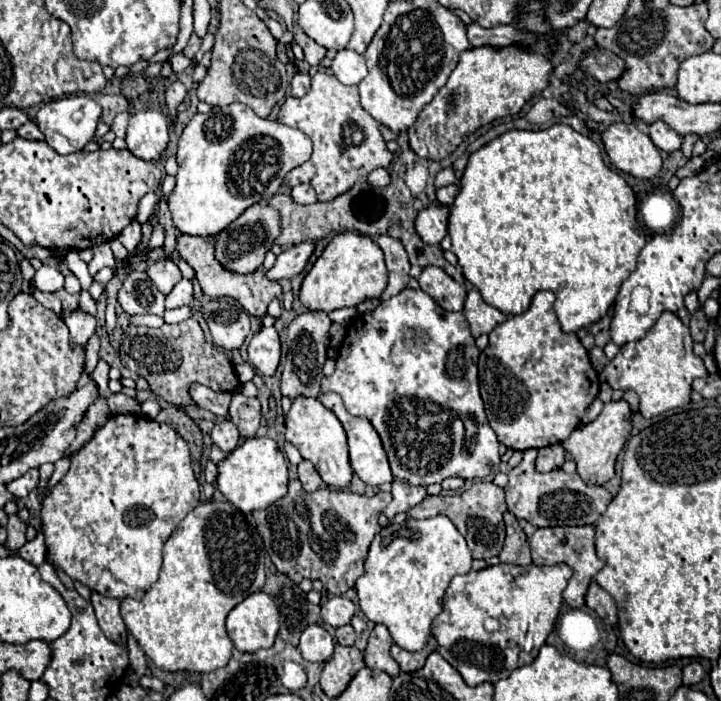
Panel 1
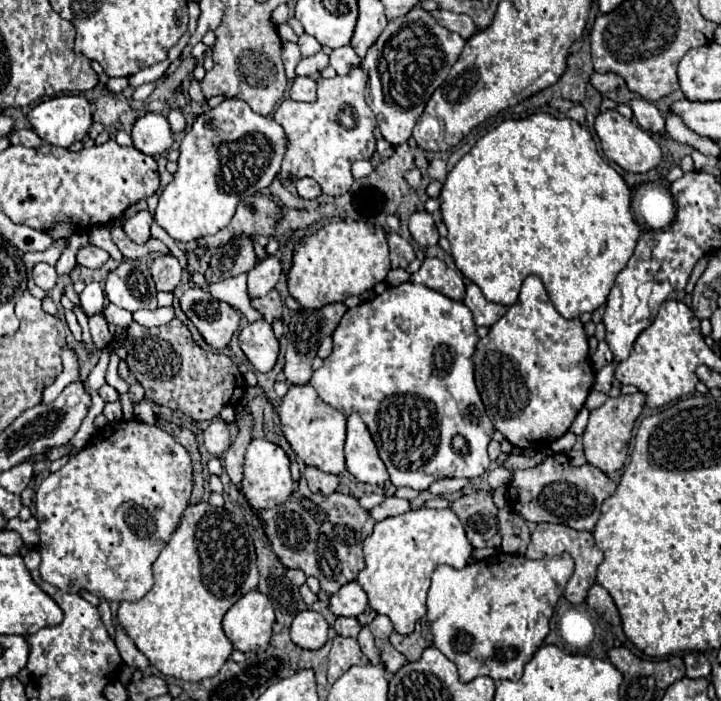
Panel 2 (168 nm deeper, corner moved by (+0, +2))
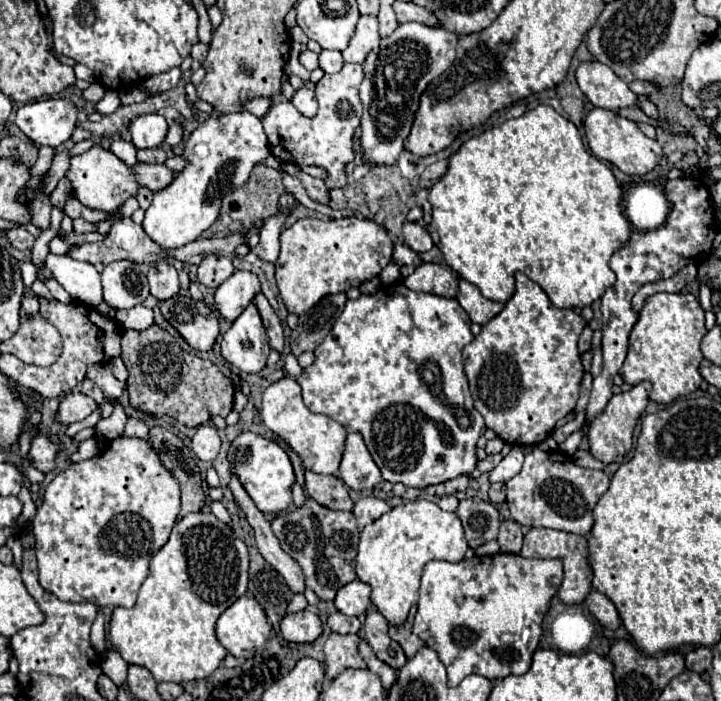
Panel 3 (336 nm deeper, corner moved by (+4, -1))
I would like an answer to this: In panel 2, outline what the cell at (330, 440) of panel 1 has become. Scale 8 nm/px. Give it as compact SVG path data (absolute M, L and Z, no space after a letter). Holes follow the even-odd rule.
M290 385L288 393L282 397L278 407L280 429L296 455L312 467L318 467L326 473L340 475L346 469L344 463L344 439L346 439L346 417L328 407L314 391L312 385Z

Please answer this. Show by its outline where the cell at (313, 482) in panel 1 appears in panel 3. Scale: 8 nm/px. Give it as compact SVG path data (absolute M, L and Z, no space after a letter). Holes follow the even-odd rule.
M306 472L306 494L332 510L352 510L354 506L344 482L338 476Z

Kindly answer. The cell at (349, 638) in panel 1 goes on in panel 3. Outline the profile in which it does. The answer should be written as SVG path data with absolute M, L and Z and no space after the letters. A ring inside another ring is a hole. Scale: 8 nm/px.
M334 612L328 616L328 626L336 634L356 634L360 630L360 620L344 616L340 612Z

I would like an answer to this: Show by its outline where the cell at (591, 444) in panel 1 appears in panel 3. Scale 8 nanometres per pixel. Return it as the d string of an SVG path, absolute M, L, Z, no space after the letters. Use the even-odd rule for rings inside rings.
M640 382L632 390L612 396L610 402L606 404L606 408L592 420L586 436L588 436L588 444L590 444L590 454L596 460L600 460L602 464L612 464L612 462L624 460L624 456L632 448L632 432L634 432L634 426L636 426L640 414L644 412L644 408L648 404L650 390L652 390L650 382Z

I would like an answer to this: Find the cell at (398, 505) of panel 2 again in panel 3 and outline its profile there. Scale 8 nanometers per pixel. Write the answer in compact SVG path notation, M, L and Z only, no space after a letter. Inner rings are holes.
M368 496L368 498L362 498L354 504L354 516L358 520L358 530L364 530L364 526L372 524L376 518L380 518L384 512L388 512L390 506L380 500L380 498L374 498L374 496Z

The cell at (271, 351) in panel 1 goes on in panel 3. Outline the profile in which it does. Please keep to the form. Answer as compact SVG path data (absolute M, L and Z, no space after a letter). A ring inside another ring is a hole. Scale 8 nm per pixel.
M254 304L234 320L222 336L222 356L248 374L260 374L268 362L268 336Z

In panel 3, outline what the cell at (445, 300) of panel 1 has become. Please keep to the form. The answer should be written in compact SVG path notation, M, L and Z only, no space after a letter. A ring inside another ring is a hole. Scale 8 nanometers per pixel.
M422 262L408 278L404 278L404 286L444 298L454 298L458 294L458 278L452 270L434 262Z

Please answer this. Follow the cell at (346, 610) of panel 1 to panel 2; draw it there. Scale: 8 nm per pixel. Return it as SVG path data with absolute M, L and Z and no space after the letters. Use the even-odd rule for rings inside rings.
M356 581L346 583L344 587L340 587L338 593L330 597L330 609L334 611L334 615L358 617L360 613L364 613L366 605L368 605L366 591Z

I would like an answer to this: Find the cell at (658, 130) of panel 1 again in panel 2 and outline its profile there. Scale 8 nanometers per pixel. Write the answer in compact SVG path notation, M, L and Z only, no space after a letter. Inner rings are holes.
M630 99L628 101L638 125L646 131L658 133L662 137L666 137L666 129L664 129L664 115L658 111L658 107L646 99Z

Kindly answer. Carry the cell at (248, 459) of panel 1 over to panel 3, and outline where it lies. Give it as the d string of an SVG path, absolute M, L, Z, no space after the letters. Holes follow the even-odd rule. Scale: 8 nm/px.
M252 432L240 434L230 446L228 460L260 512L264 514L280 512L292 502L292 484L294 484L292 462L288 454L274 440L262 438Z

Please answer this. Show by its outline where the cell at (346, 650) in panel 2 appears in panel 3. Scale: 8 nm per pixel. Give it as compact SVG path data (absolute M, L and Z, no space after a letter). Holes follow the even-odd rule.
M330 634L324 646L326 654L326 676L334 680L348 668L366 668L366 662L358 654L358 634Z

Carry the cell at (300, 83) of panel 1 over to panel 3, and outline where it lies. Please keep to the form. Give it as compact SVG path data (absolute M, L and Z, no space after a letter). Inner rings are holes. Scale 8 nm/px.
M302 86L300 90L296 90L290 102L292 102L304 116L314 116L316 110L318 110L316 96L314 96L314 92L312 92L310 88L306 88L306 86Z

